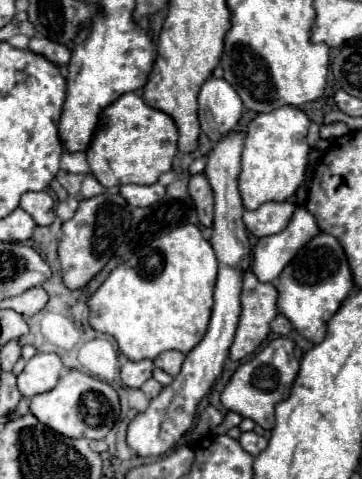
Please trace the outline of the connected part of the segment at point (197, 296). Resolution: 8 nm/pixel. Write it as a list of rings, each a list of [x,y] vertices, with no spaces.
[[[184,225],[184,227],[178,227],[176,231],[164,235],[164,237],[158,237],[150,243],[150,251],[144,255],[144,257],[138,257],[138,263],[122,263],[118,265],[110,275],[108,279],[96,289],[96,293],[92,295],[92,299],[88,299],[88,309],[90,309],[90,315],[88,315],[88,323],[92,329],[100,331],[100,333],[106,333],[110,337],[116,339],[118,343],[118,349],[120,353],[130,359],[130,361],[140,361],[140,359],[154,359],[156,355],[160,355],[162,351],[180,351],[180,353],[188,353],[190,349],[194,349],[200,339],[204,337],[206,329],[208,329],[208,321],[210,321],[210,313],[212,313],[212,293],[214,293],[214,285],[216,285],[216,255],[214,255],[214,249],[212,245],[200,235],[200,229],[196,225]]]

